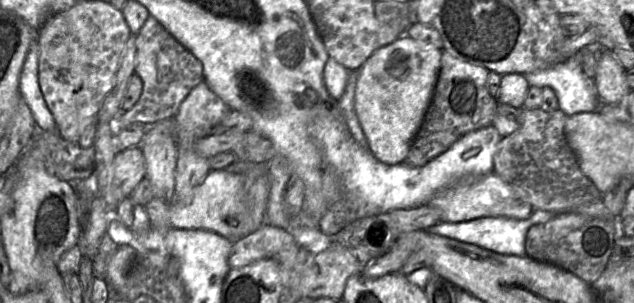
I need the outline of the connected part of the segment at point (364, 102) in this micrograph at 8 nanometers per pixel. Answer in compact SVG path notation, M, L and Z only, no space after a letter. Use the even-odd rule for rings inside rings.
M406 34L374 51L358 70L354 106L374 157L388 165L404 162L418 133L437 83L441 48L424 45Z

